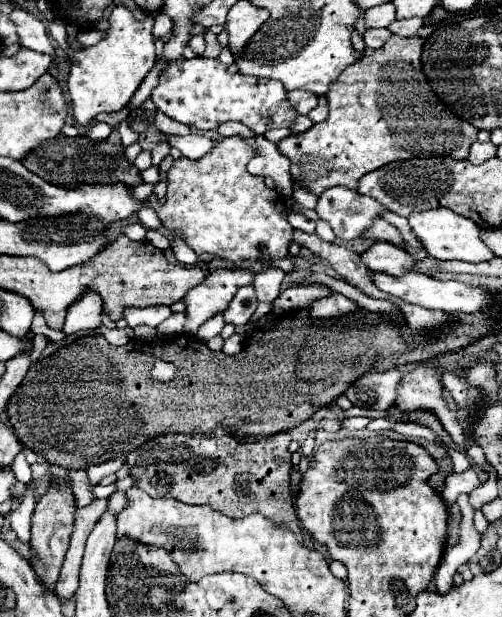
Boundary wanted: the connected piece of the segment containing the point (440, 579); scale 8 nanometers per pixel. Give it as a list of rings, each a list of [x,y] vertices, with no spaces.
[[[467,495],[457,497],[457,505],[461,509],[461,521],[459,521],[459,541],[445,551],[439,569],[435,573],[435,587],[437,593],[445,595],[453,587],[453,575],[457,569],[467,563],[481,545],[481,535],[473,525],[473,507],[469,505]]]

